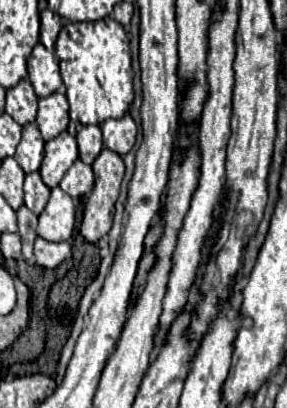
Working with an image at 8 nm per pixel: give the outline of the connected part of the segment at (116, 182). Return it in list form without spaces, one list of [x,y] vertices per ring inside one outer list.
[[[104,148],[100,156],[92,164],[96,184],[84,206],[84,220],[80,226],[80,234],[96,244],[102,236],[106,236],[114,222],[114,204],[120,194],[120,182],[124,178],[124,162],[122,158]]]

